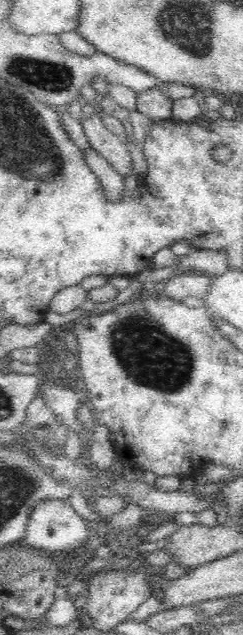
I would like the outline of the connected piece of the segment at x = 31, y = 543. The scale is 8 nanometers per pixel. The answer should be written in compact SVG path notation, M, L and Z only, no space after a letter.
M41 499L37 501L29 517L26 535L21 548L41 550L44 554L57 555L61 552L68 553L81 546L87 546L87 537L91 532L87 529L86 521L77 515L67 501L61 499Z

